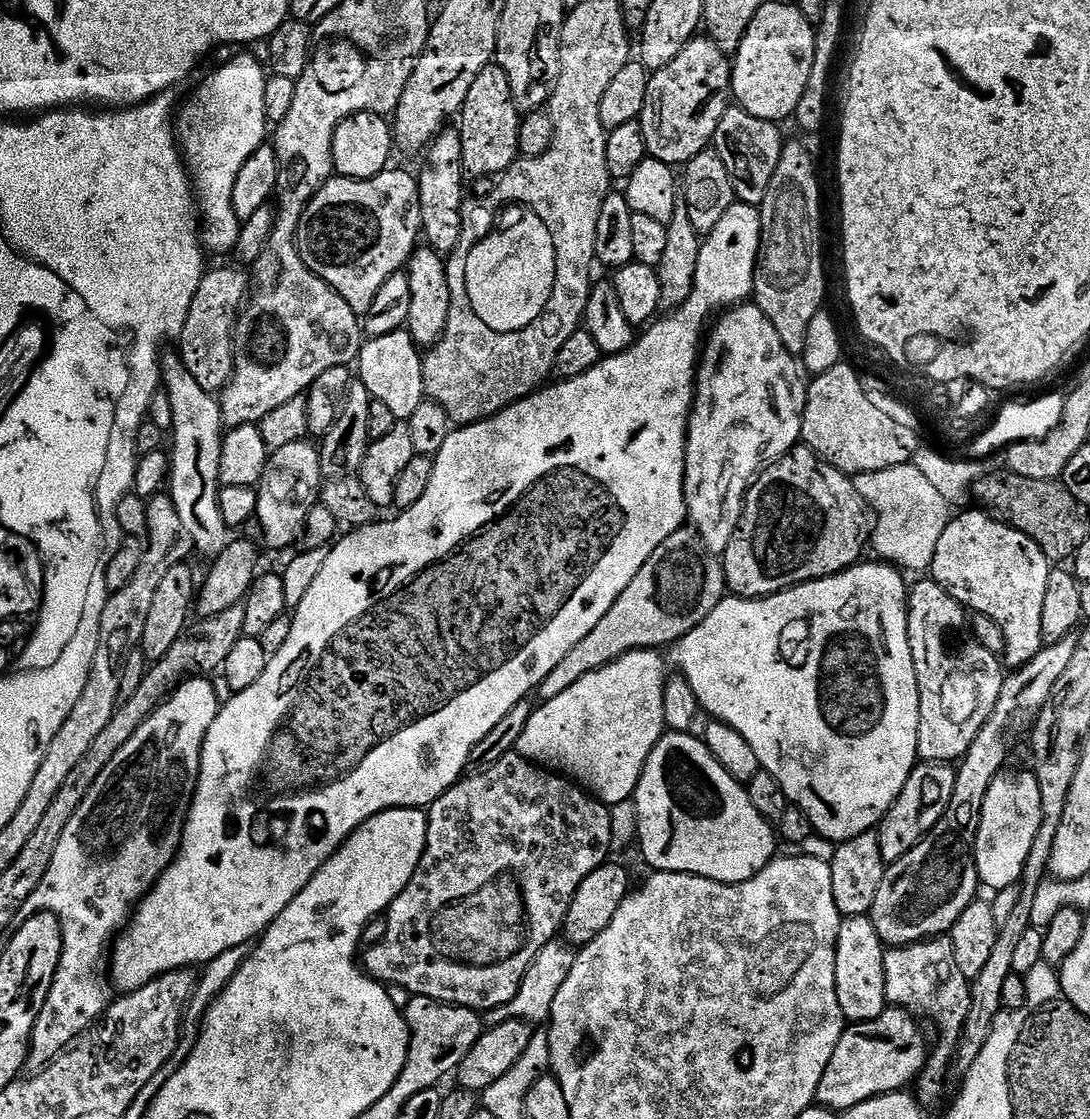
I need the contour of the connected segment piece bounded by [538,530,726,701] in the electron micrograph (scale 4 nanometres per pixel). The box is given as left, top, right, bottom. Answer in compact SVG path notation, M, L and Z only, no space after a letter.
M681 530L670 534L650 558L634 574L630 586L606 610L602 622L546 674L540 683L538 696L541 701L558 698L565 690L570 690L574 682L582 682L586 674L596 672L608 664L613 664L627 652L664 650L667 644L675 645L686 633L694 630L725 599L724 566L692 530Z

